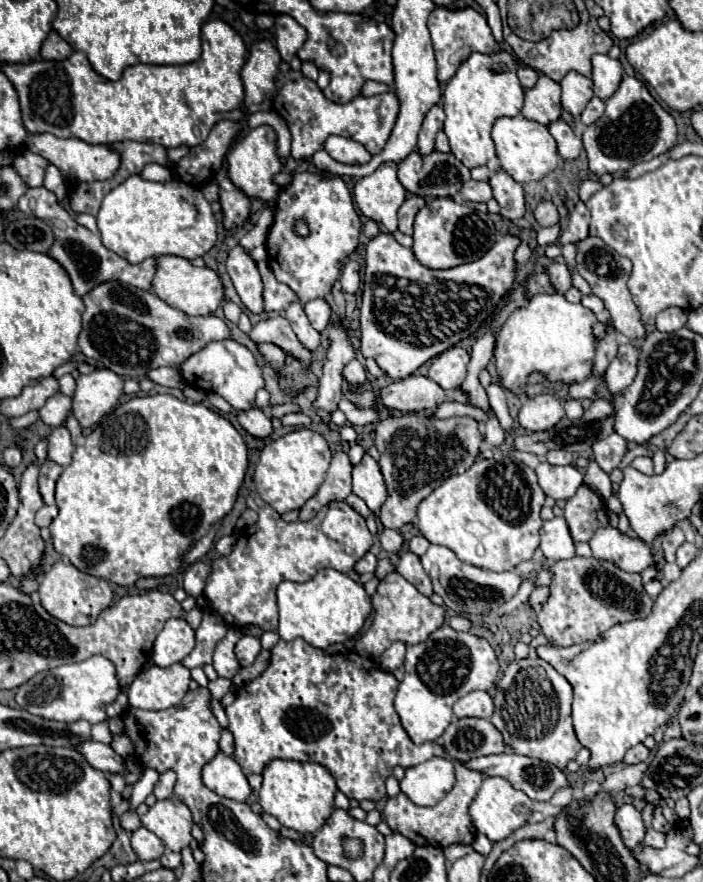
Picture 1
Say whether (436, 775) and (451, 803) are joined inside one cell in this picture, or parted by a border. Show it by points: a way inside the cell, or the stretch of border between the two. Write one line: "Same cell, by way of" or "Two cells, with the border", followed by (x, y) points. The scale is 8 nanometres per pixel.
Two cells, with the border (400, 794), (406, 795), (415, 805), (435, 806), (456, 783), (454, 760)

